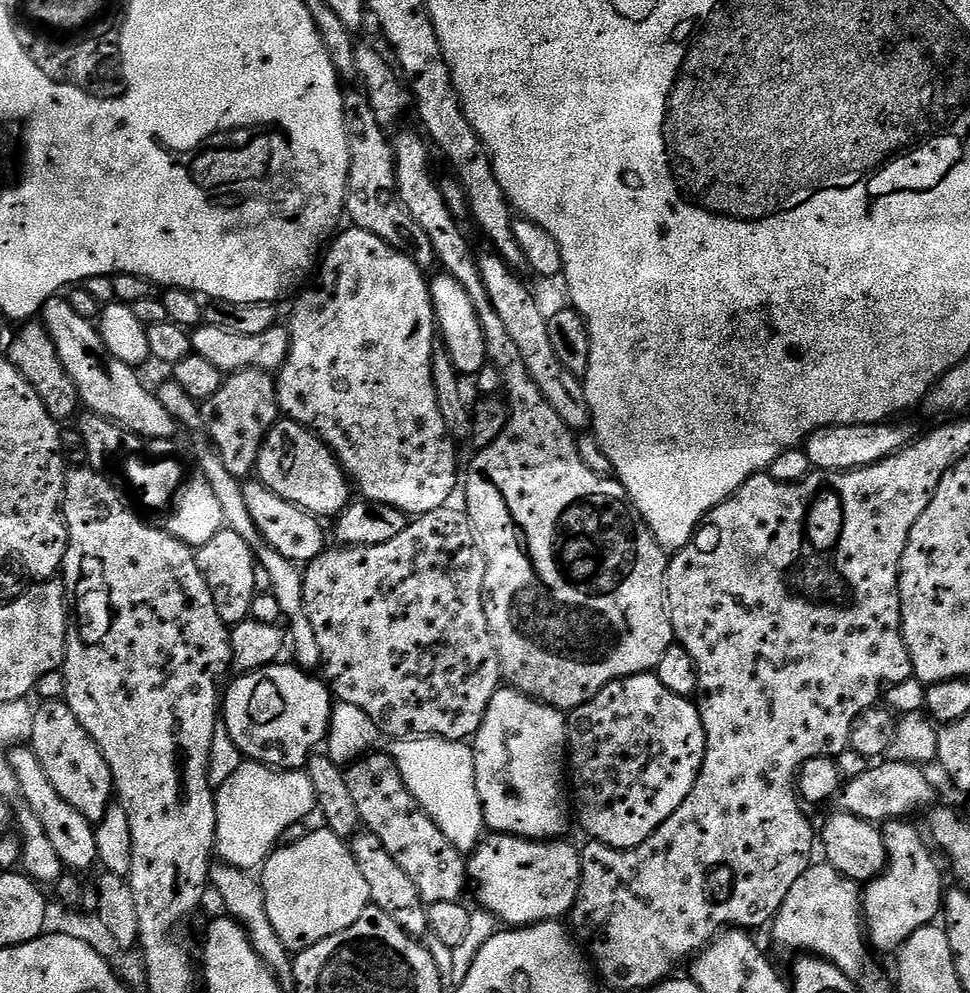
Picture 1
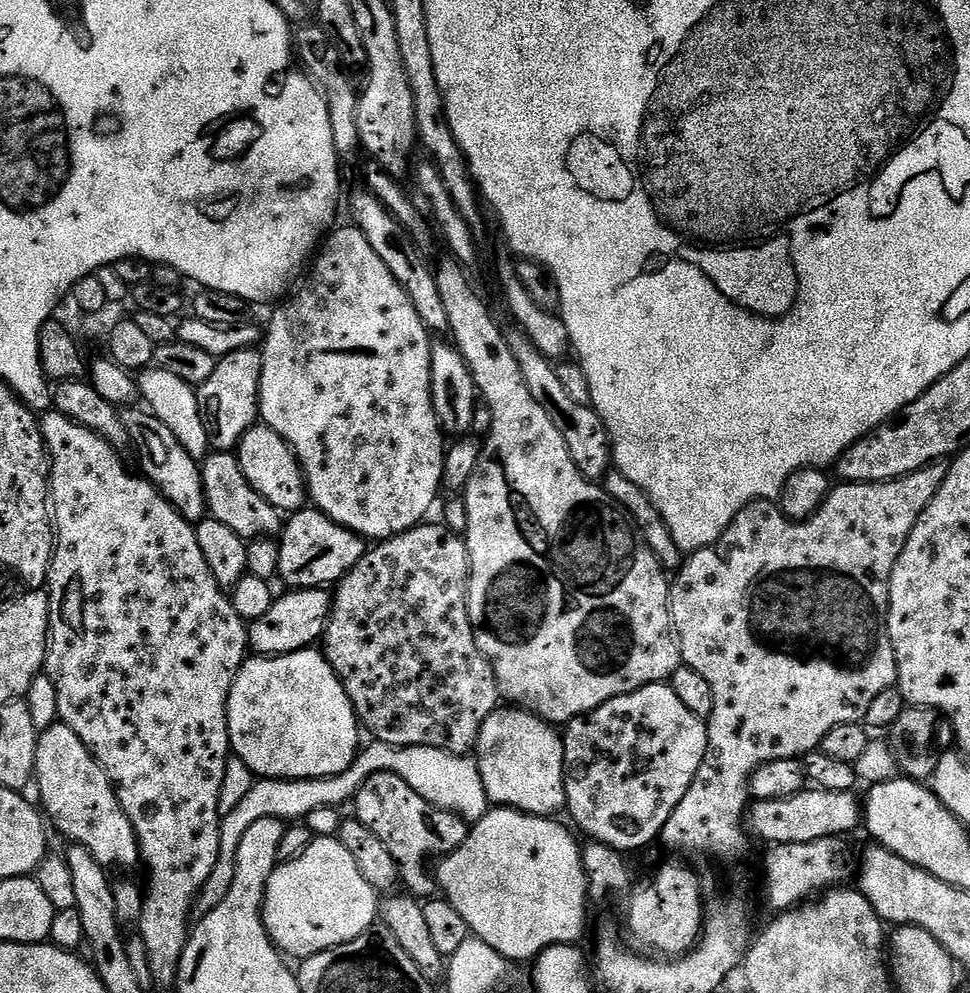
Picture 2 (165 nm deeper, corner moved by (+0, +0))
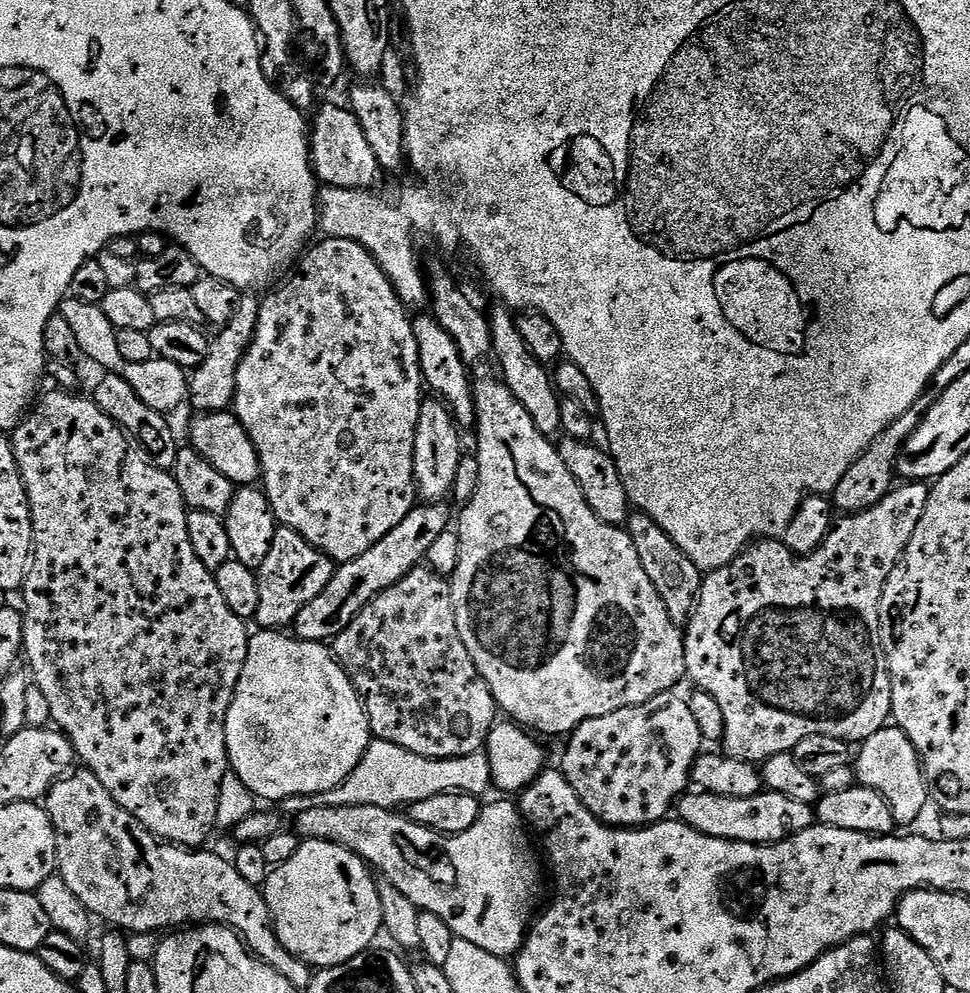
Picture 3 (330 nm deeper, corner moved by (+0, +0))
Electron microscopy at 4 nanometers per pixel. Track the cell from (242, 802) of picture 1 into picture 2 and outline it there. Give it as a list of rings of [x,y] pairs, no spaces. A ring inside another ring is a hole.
[[[372,742],[372,745],[361,747],[356,754],[356,761],[346,771],[337,776],[327,776],[317,780],[270,780],[261,779],[253,783],[252,789],[229,816],[223,817],[220,825],[220,860],[210,878],[204,883],[204,889],[196,897],[194,916],[196,920],[206,918],[226,894],[230,894],[230,886],[234,882],[236,869],[236,851],[238,842],[242,842],[242,834],[258,818],[277,816],[285,822],[297,818],[308,818],[319,808],[336,808],[353,799],[356,791],[376,772],[392,772],[398,770],[410,790],[422,794],[426,802],[436,808],[445,808],[448,812],[457,812],[469,822],[481,820],[490,811],[490,801],[486,794],[486,786],[482,786],[480,765],[471,755],[458,752],[447,752],[441,748],[396,748],[392,744]]]

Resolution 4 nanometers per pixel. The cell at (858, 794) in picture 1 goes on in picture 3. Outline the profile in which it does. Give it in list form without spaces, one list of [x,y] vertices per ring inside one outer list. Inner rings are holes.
[[[692,790],[679,797],[678,816],[695,832],[714,838],[737,840],[743,844],[777,844],[778,841],[787,840],[796,832],[812,827],[814,808],[811,804],[786,798],[786,794],[767,790],[762,790],[757,796],[746,798],[726,798],[703,790]]]

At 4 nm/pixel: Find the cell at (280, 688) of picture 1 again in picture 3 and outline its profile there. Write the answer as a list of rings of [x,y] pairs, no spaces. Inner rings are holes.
[[[256,630],[249,635],[246,666],[242,666],[242,678],[238,678],[236,693],[230,702],[230,710],[226,714],[226,746],[231,771],[236,772],[238,778],[242,778],[242,782],[246,782],[246,786],[250,786],[252,793],[261,801],[292,800],[295,796],[319,798],[324,792],[334,790],[334,786],[341,784],[352,773],[354,766],[358,766],[358,762],[366,754],[369,744],[374,739],[372,727],[368,725],[364,701],[356,693],[352,679],[348,677],[348,671],[336,659],[331,647],[324,642],[302,640],[292,634],[284,635],[288,634],[280,630]]]

